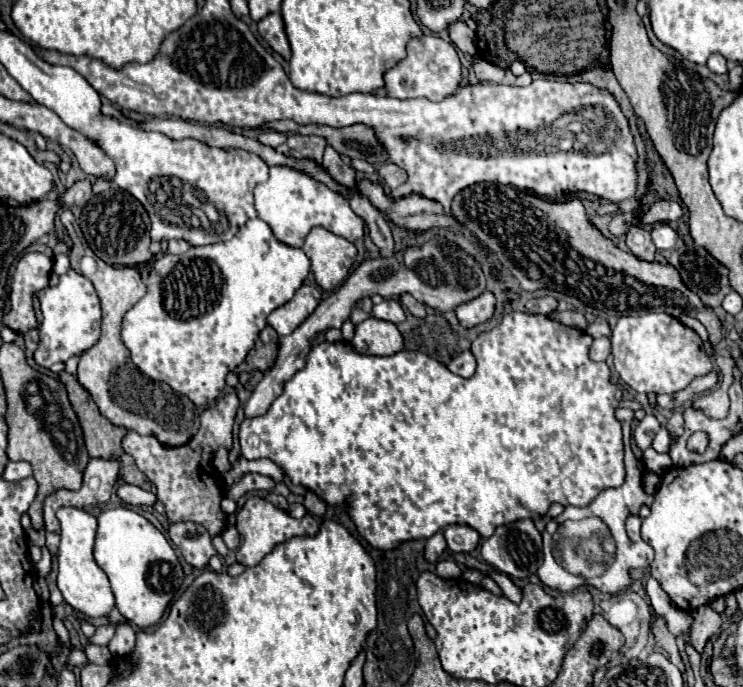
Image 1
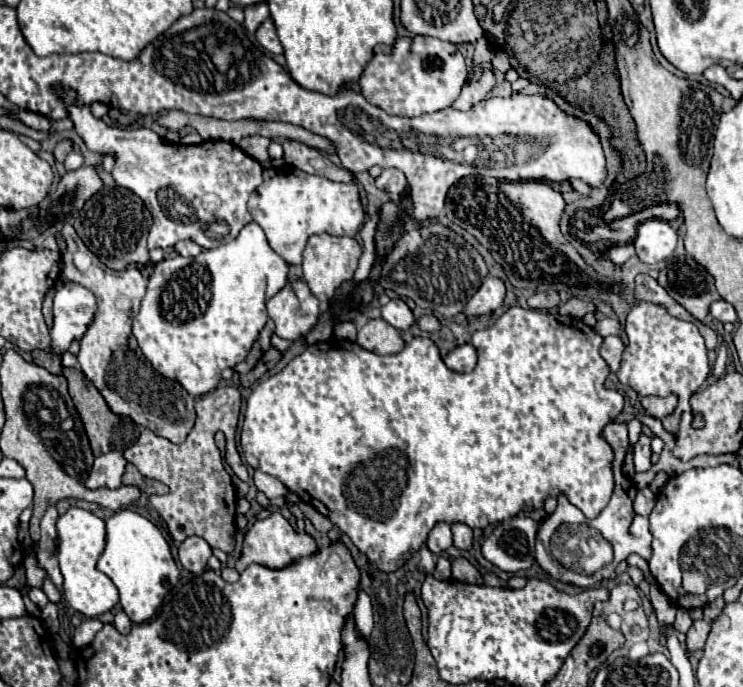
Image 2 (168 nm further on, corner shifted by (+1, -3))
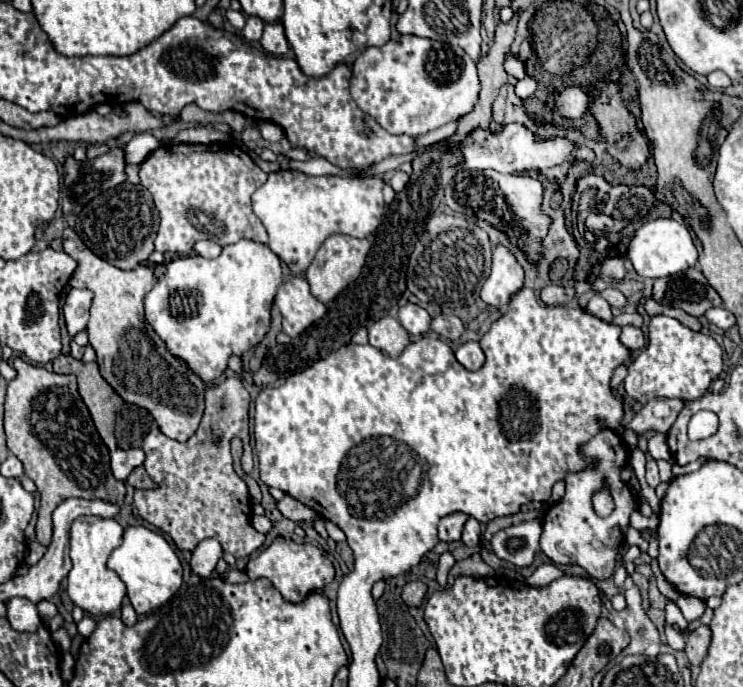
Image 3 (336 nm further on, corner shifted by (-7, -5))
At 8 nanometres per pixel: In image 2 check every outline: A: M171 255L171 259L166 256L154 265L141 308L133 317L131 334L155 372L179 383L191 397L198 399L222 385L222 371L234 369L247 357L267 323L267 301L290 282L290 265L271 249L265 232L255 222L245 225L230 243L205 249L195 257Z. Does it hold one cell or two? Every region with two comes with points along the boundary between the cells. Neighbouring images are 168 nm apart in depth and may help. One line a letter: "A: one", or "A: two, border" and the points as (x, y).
A: one

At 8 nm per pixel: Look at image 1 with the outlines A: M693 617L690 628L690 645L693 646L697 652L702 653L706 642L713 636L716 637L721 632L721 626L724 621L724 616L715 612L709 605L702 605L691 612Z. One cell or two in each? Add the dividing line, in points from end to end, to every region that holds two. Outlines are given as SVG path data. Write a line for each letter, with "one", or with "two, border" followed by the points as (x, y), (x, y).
A: one

